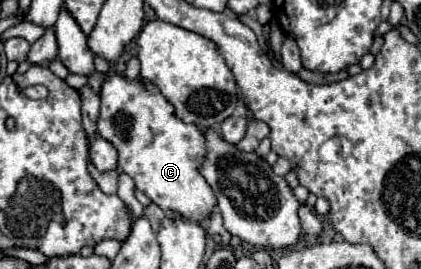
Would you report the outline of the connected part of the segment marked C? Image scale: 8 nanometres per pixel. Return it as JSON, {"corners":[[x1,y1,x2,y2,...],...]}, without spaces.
{"corners":[[110,73,100,91,100,117,98,117,98,135,110,141,118,151,118,167,130,175,136,183,136,189,146,193,158,207,180,213,186,219,204,221,212,207,216,205,216,197,204,177,198,173,198,165,206,153,204,135,196,125,188,125,176,117,172,105,162,97,162,93,148,81,134,79,128,81,120,73]]}

